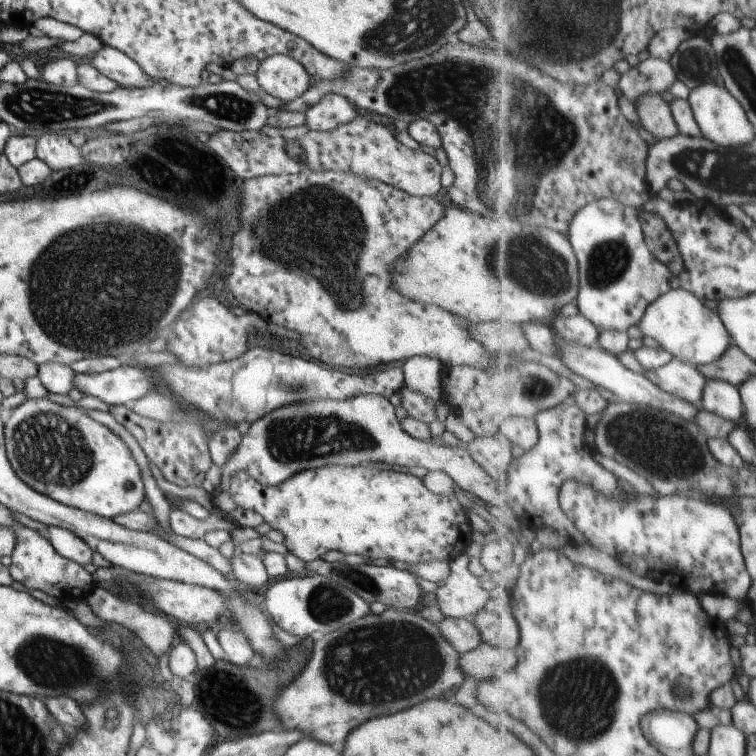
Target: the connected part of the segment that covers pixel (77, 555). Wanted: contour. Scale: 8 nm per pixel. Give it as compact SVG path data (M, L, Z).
M49 526L47 532L43 531L41 534L51 543L53 550L59 556L72 560L80 565L91 562L92 550L72 532L60 529L59 527Z

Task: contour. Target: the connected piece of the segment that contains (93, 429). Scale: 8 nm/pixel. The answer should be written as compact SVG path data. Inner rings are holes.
M46 398L29 399L28 401L23 401L21 404L17 405L13 412L11 412L11 415L7 418L7 421L3 425L3 434L6 457L11 465L12 471L15 473L15 476L17 476L21 482L24 482L35 492L48 496L49 498L52 498L65 506L73 507L86 513L91 513L110 519L115 514L123 514L124 512L129 512L131 510L137 510L138 504L145 499L145 492L143 491L143 484L141 483L141 478L139 477L137 464L133 461L127 447L113 432L87 416L85 410L83 409L58 405L57 403Z

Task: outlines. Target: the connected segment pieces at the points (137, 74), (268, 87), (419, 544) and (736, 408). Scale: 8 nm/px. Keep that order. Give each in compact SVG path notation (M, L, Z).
M105 45L97 50L94 55L79 61L91 65L99 74L112 80L119 87L135 88L148 85L145 83L148 76L142 72L140 66L133 62L133 59L125 58L125 54L121 54L119 50L110 46Z
M279 53L264 58L254 75L261 91L283 102L297 98L311 83L310 74L300 62Z
M361 463L360 465L350 467L343 465L327 465L319 468L312 468L299 471L291 475L287 480L274 487L264 487L255 479L249 477L246 472L238 471L234 473L228 486L228 491L233 502L244 509L252 510L254 513L262 516L263 522L269 524L270 528L277 530L283 536L283 546L291 554L308 563L317 558L322 558L327 552L337 550L341 554L359 554L359 556L368 556L373 560L401 561L408 565L424 563L425 561L452 561L457 555L467 552L481 542L478 525L465 516L461 507L457 504L455 493L449 492L445 495L434 494L429 491L419 477L409 473L402 472L401 469L387 467L381 463Z
M711 379L706 382L703 396L703 406L724 419L739 421L745 417L745 407L739 388L730 382Z

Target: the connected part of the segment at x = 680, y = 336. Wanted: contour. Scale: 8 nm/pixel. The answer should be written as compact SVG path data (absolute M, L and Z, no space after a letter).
M671 289L666 295L654 300L644 312L639 326L643 336L651 337L668 350L675 359L679 358L693 366L709 364L724 355L733 344L728 328L718 312L685 289Z

